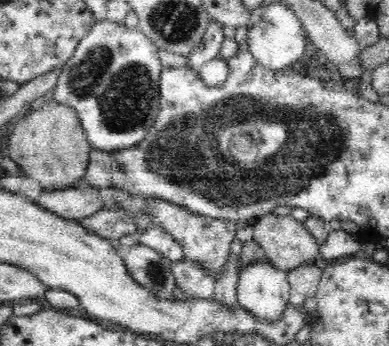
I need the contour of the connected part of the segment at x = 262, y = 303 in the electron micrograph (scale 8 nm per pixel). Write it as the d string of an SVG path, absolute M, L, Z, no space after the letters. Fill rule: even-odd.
M268 262L243 266L239 272L239 304L258 322L279 322L290 306L288 270L282 271Z

